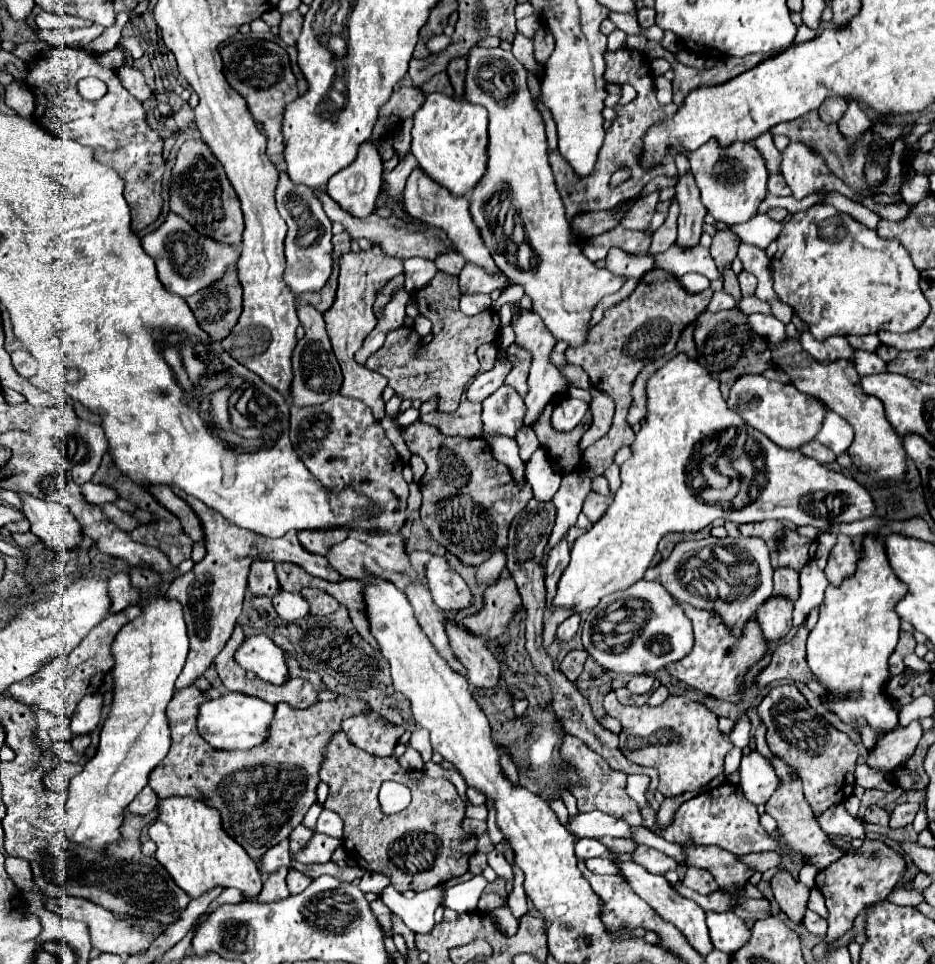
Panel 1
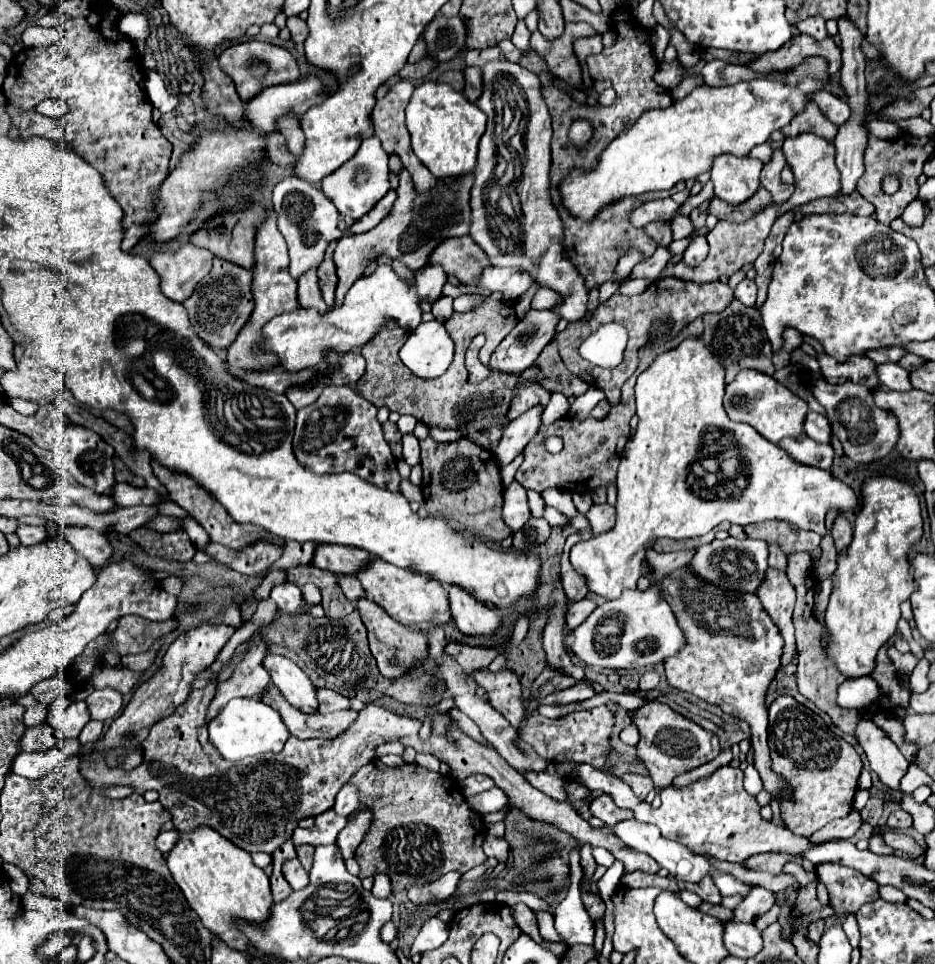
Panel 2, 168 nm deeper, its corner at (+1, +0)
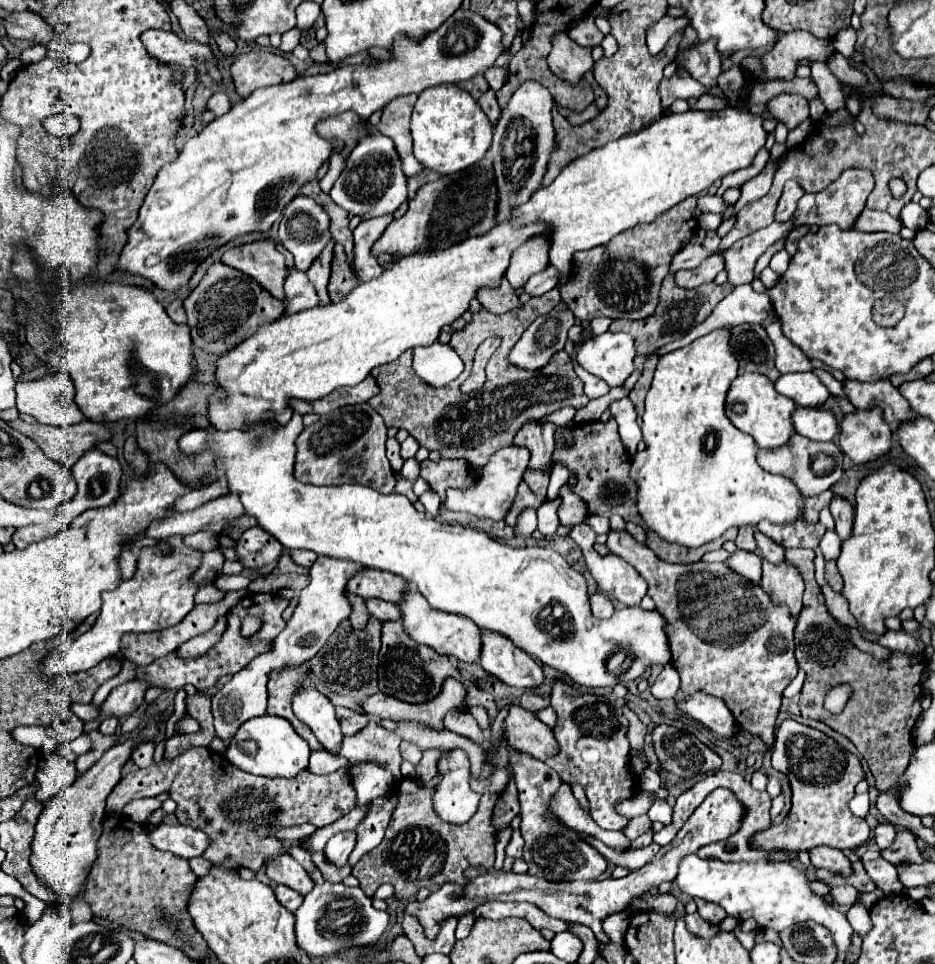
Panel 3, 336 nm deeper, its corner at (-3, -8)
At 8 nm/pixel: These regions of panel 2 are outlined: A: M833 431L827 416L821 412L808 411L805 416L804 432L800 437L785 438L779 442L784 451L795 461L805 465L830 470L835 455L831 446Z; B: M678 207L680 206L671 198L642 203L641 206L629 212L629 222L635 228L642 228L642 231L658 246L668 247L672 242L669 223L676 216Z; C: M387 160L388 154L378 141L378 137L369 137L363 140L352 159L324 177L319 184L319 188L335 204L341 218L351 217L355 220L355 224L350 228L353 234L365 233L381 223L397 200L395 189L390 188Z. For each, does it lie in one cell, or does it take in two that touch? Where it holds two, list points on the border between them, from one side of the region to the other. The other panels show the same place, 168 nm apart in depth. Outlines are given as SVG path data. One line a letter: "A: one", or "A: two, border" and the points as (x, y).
A: two, border (803, 432), (818, 442), (830, 444)
B: two, border (669, 222), (655, 220), (647, 222), (641, 227)
C: two, border (389, 187), (384, 195), (360, 219), (355, 221)

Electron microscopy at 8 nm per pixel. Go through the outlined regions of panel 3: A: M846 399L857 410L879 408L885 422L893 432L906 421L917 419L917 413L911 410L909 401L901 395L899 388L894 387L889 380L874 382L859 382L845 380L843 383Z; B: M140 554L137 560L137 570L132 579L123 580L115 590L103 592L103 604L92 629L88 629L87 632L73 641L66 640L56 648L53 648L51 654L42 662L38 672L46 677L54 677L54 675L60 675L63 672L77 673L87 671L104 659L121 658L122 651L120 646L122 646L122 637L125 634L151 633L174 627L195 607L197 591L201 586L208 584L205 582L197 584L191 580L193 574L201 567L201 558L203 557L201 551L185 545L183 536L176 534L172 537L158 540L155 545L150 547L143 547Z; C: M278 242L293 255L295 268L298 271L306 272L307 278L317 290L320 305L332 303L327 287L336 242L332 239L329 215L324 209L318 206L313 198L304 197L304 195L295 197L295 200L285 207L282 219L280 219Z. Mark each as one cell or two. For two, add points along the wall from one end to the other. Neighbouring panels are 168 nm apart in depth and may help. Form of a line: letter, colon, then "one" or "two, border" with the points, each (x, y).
A: one
B: one
C: two, border (331, 238), (310, 263), (306, 272)

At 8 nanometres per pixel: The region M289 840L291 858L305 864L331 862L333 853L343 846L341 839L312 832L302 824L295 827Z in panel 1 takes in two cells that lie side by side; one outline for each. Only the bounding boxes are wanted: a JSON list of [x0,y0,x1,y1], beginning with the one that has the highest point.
[[289,824,314,854],[291,832,343,864]]

